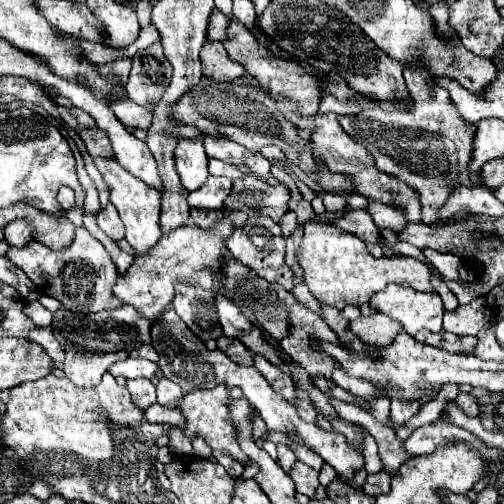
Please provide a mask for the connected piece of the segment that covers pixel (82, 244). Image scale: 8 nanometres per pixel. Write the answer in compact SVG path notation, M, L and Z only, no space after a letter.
M76 228L74 242L62 252L54 252L48 246L32 240L24 248L10 248L6 258L16 268L24 270L24 274L28 274L42 294L60 300L60 304L72 312L102 312L122 306L122 302L112 294L118 280L116 266L112 264L104 246L92 238L86 228Z

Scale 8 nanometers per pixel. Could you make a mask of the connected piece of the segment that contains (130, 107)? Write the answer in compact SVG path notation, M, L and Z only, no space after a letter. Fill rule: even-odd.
M130 98L128 100L116 100L116 104L110 104L110 108L124 126L136 126L136 128L148 130L152 124L152 112L138 106Z

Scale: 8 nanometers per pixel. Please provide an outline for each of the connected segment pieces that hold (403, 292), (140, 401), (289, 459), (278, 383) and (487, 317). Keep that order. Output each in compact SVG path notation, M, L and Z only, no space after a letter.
M388 284L384 290L372 296L370 306L398 320L404 330L414 336L426 328L430 332L442 332L444 306L438 292L416 292L400 284Z
M134 378L134 380L128 380L126 388L130 390L132 394L132 402L146 410L148 406L152 406L156 402L156 388L154 384L148 380L148 378Z
M278 446L278 462L282 464L282 468L286 472L290 472L292 466L296 464L296 456L294 456L294 452L288 446Z
M254 356L254 366L260 370L260 374L278 390L284 394L286 400L294 398L294 382L292 378L288 378L284 372L280 372L276 366L268 364L268 360L264 356Z
M476 298L466 306L458 306L456 312L446 312L444 330L460 336L476 336L482 326L492 320L492 312L484 298Z

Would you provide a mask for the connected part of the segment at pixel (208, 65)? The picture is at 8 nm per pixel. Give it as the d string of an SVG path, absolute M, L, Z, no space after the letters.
M206 40L200 50L200 60L202 60L202 74L208 78L228 82L228 80L234 80L234 78L240 78L246 74L242 64L236 64L234 60L228 58L228 54L220 42Z

